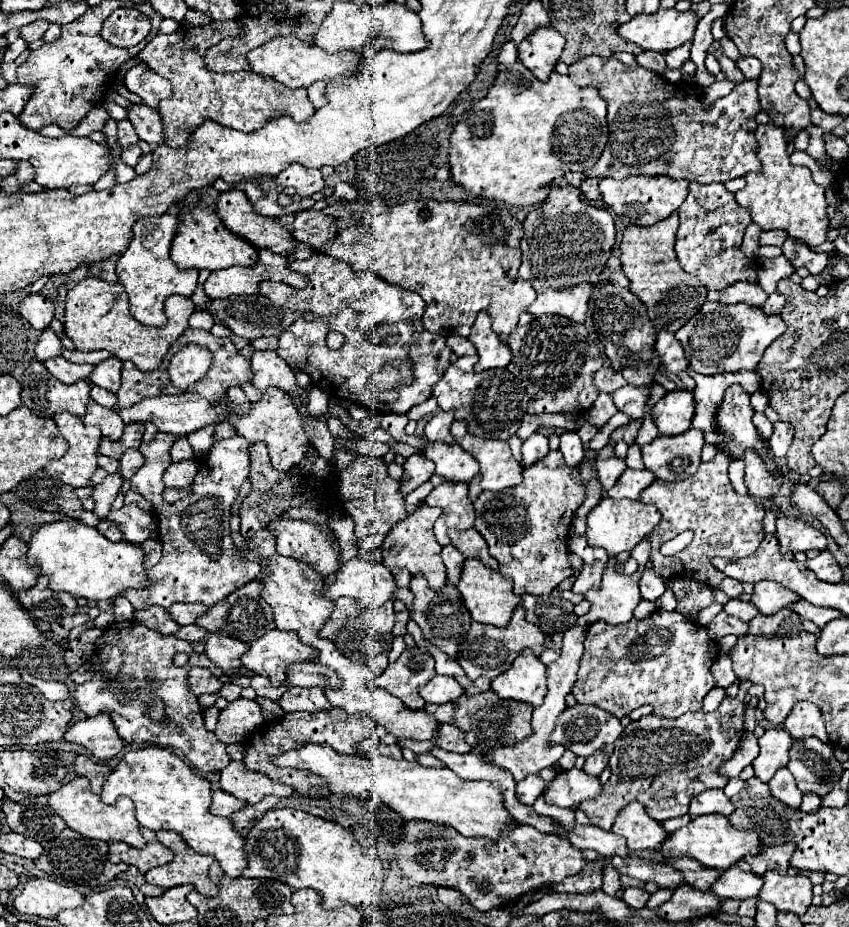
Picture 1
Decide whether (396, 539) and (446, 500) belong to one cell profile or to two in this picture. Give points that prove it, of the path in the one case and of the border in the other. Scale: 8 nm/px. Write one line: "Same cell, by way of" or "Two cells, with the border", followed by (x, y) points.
Two cells, with the border (425, 502), (430, 507), (442, 509), (442, 514), (434, 524), (433, 531), (438, 543), (443, 548)

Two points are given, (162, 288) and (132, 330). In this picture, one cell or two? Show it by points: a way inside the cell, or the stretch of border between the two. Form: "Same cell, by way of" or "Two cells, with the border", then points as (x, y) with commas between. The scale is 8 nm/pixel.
Two cells, with the border (126, 292), (132, 317), (142, 323), (142, 325), (152, 327), (163, 327), (166, 324), (167, 317), (164, 305), (168, 297), (172, 295), (189, 297)

